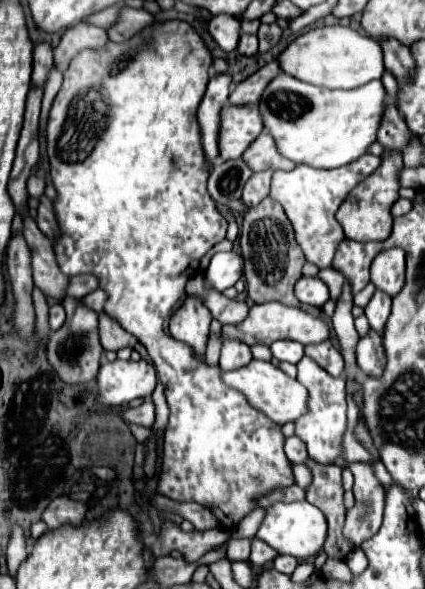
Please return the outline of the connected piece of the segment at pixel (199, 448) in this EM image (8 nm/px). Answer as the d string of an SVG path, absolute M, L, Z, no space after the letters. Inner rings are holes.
M184 21L156 23L156 25L152 25L152 29L144 29L144 33L140 33L140 37L134 37L132 41L126 41L124 45L116 45L116 43L108 41L106 49L102 49L102 51L86 49L72 59L68 71L64 73L62 89L58 91L58 95L52 103L50 119L48 119L48 159L50 159L50 167L52 167L52 171L50 171L52 183L58 193L58 197L54 201L54 213L56 213L56 221L60 227L60 233L52 241L52 247L56 253L56 263L64 275L68 275L68 277L74 277L80 273L96 275L100 289L106 291L106 295L108 295L104 313L108 317L116 319L120 325L124 325L124 329L128 333L132 333L148 349L148 355L156 365L158 377L164 383L164 393L166 393L168 407L170 407L170 421L168 421L168 427L164 433L164 451L162 451L164 463L162 463L162 475L158 481L158 493L174 499L174 501L196 501L196 503L208 507L218 517L220 525L224 529L232 531L242 521L242 517L252 511L256 497L266 495L278 487L294 485L294 477L292 477L290 463L284 457L284 449L282 449L284 435L280 431L280 425L272 425L272 421L268 421L268 417L260 417L260 413L256 413L256 409L252 409L248 405L248 401L244 401L242 393L228 389L220 381L218 367L208 367L204 361L196 361L196 357L192 357L192 351L188 349L188 345L174 341L174 337L170 337L164 331L164 321L172 315L172 309L176 307L176 303L186 297L184 287L186 287L188 279L198 273L198 263L200 263L202 255L226 237L226 227L228 227L226 219L216 211L216 205L206 191L208 173L204 173L204 151L200 147L200 129L198 129L198 121L196 121L196 109L204 97L208 79L210 79L210 65L212 65L210 51L204 47L200 35Z

